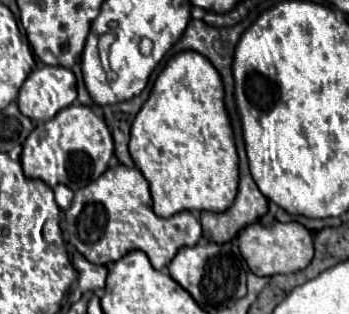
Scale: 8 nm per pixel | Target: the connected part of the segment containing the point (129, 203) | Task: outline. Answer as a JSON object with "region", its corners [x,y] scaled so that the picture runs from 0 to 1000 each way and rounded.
{"region":[[[358,525],[312,532],[284,570],[272,570],[266,583],[215,608],[209,646],[186,672],[186,736],[198,742],[198,774],[249,831],[261,831],[272,844],[324,838],[324,831],[347,825],[358,806],[398,793],[398,799],[421,806],[421,818],[427,818],[427,831],[444,857],[479,850],[519,787],[553,787],[576,761],[576,710],[564,704],[564,691],[547,672],[519,672],[519,678],[507,678],[484,697],[450,691],[438,678],[438,653],[433,653],[427,583],[415,576],[415,564],[404,557],[398,538],[387,538],[387,532],[375,538],[375,532],[358,532]]]}

